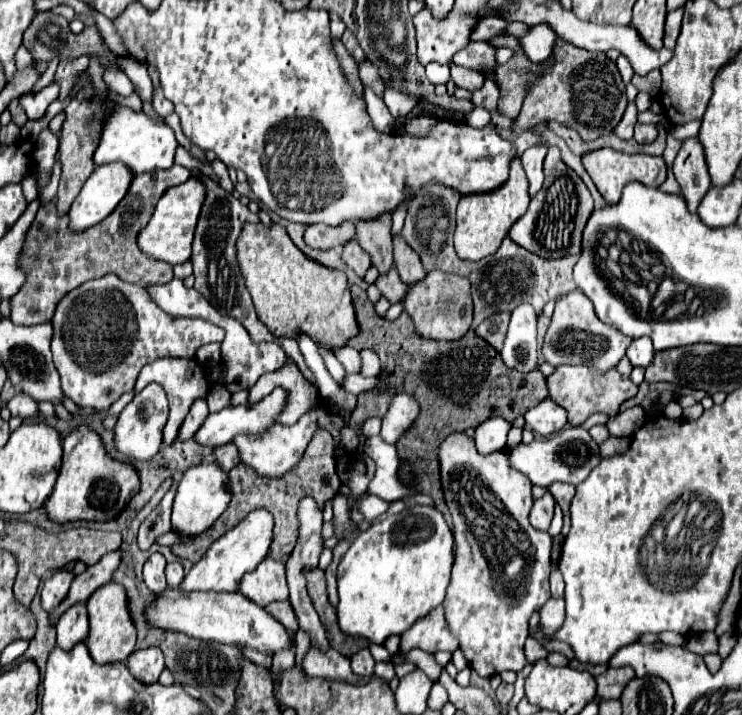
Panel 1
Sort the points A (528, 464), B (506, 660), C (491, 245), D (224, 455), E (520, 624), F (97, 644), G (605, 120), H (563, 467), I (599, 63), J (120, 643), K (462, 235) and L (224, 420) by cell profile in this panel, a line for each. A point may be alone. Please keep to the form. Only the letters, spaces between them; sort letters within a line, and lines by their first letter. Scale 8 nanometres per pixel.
A H
B E
C K
D
F J
G I
L

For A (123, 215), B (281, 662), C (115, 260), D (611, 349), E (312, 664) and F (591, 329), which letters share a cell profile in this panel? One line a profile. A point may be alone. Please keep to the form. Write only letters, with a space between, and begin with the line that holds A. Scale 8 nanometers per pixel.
A C
B
D F
E

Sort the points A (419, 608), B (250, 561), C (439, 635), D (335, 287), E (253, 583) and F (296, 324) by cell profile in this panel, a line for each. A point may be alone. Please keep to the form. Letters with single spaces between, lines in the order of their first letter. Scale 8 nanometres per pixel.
A
B
C
D F
E

